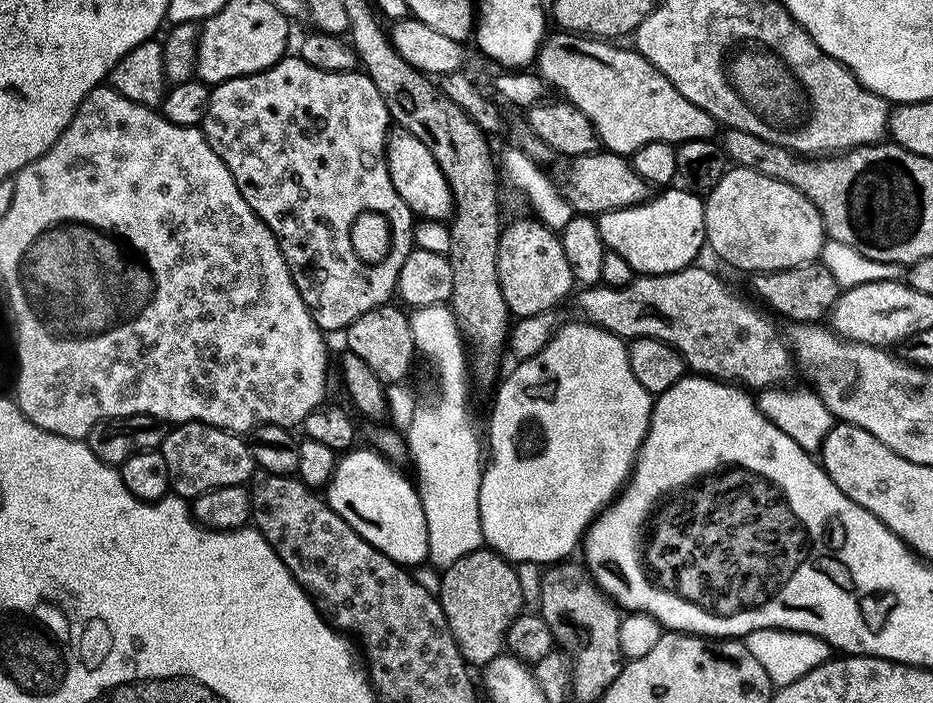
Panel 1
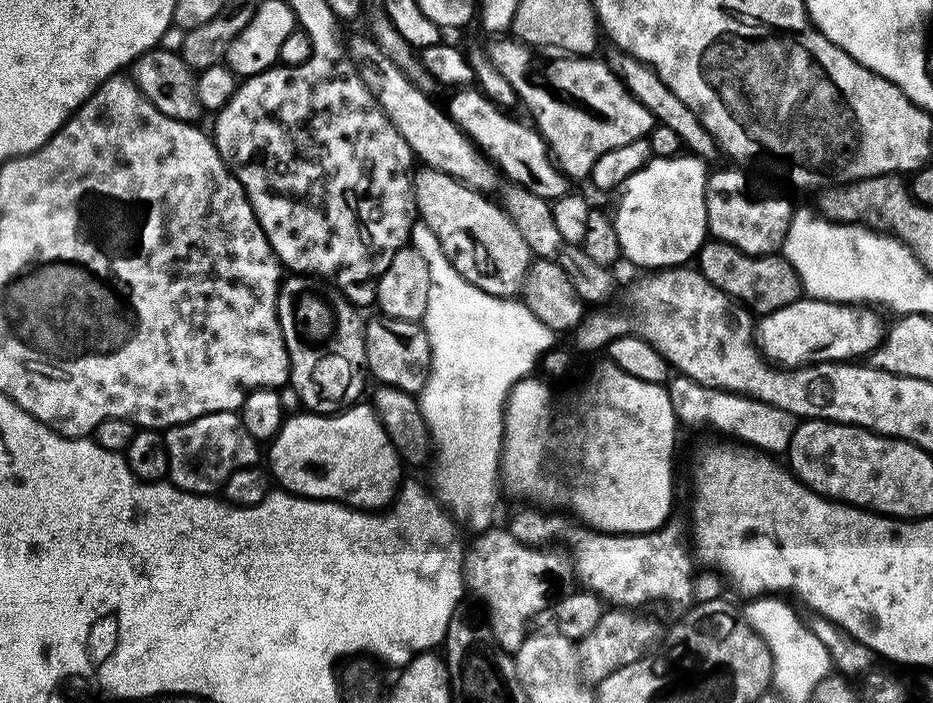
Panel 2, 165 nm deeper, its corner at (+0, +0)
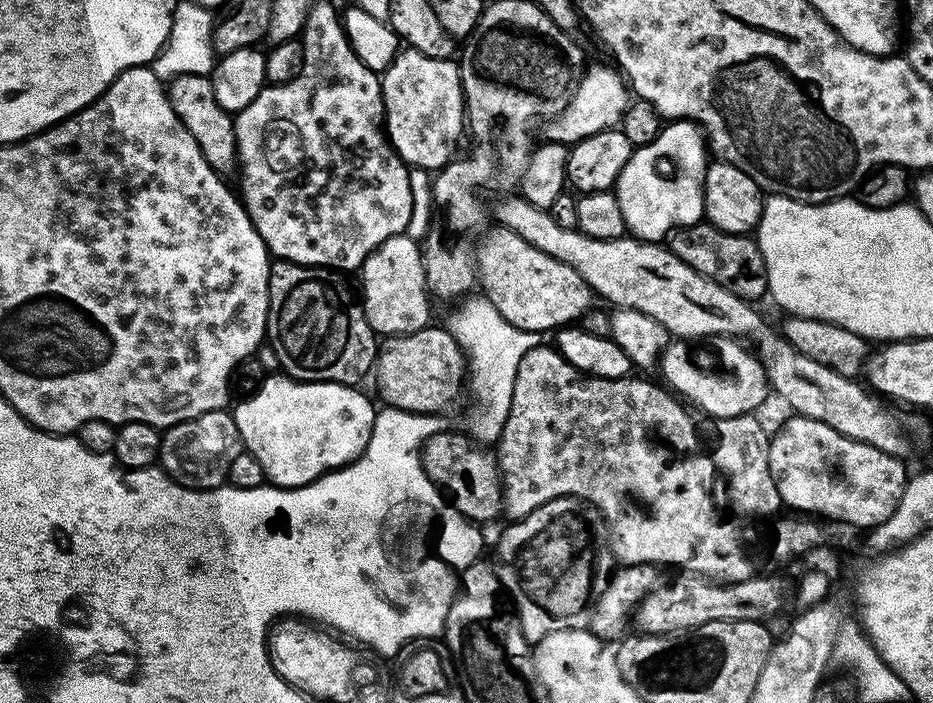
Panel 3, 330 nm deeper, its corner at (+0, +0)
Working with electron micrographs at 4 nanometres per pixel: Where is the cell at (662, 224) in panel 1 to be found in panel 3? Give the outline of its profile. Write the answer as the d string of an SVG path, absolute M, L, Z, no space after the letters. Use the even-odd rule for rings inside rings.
M674 120L665 123L658 138L654 138L654 142L639 145L633 151L622 174L616 179L614 191L618 198L618 206L622 206L625 229L635 239L660 242L681 228L701 223L704 216L704 172L708 169L709 163L706 137L699 124L691 120Z

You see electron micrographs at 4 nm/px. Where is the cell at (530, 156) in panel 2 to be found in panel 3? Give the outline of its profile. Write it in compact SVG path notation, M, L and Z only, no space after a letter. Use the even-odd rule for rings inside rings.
M404 50L382 73L380 89L384 95L384 122L392 148L404 163L416 168L439 170L457 155L456 143L466 132L464 87L460 81L460 65L455 59L439 60L423 56L420 52Z

